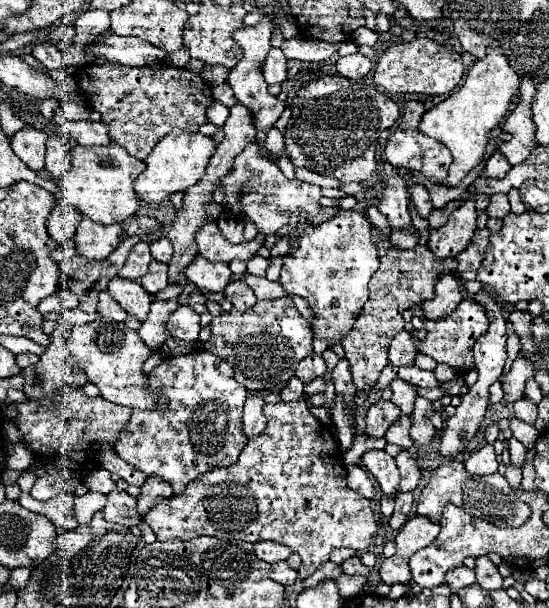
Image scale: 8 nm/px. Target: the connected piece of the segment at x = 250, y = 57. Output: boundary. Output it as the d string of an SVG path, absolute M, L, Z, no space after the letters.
M262 19L258 25L240 27L240 29L234 33L234 41L240 45L242 57L240 57L240 61L236 63L236 67L230 69L230 77L228 77L228 83L230 83L230 87L234 89L236 99L252 111L256 129L260 129L260 131L268 131L268 129L278 121L278 117L282 115L282 111L284 111L284 107L286 107L284 101L280 101L278 97L274 97L274 95L268 93L268 83L264 81L264 75L262 75L264 57L266 57L268 51L270 51L272 31L274 31L274 21L272 21L272 19Z

